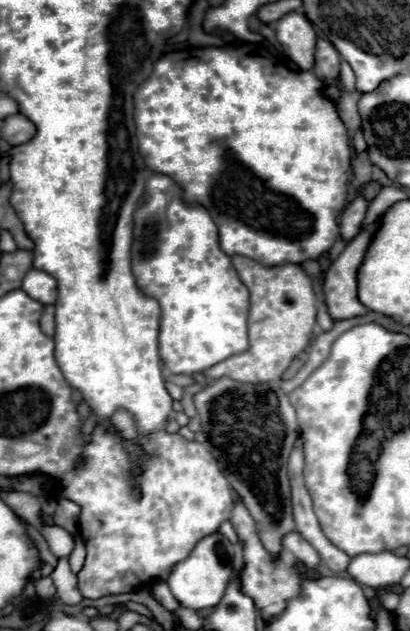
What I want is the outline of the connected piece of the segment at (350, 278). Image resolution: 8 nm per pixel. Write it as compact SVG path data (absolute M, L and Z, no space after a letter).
M370 225L368 229L358 233L326 271L322 289L328 313L334 321L358 317L368 311L356 297L356 271L362 263L362 257L374 231L376 225Z

